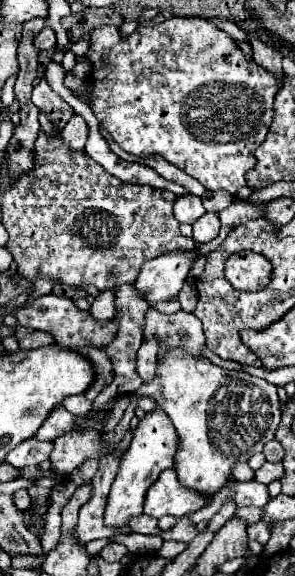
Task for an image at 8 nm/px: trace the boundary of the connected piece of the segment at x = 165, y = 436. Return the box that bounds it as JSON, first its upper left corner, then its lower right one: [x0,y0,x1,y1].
[105,406,179,526]

